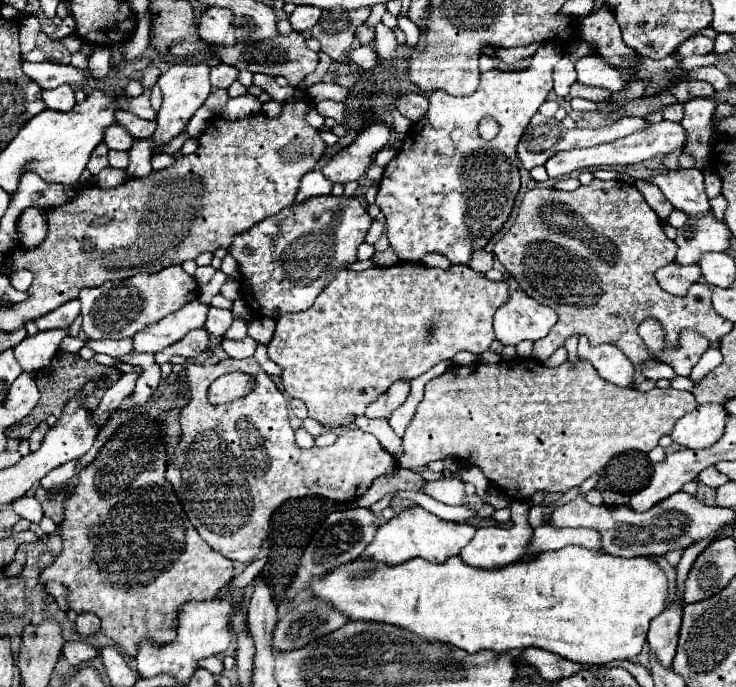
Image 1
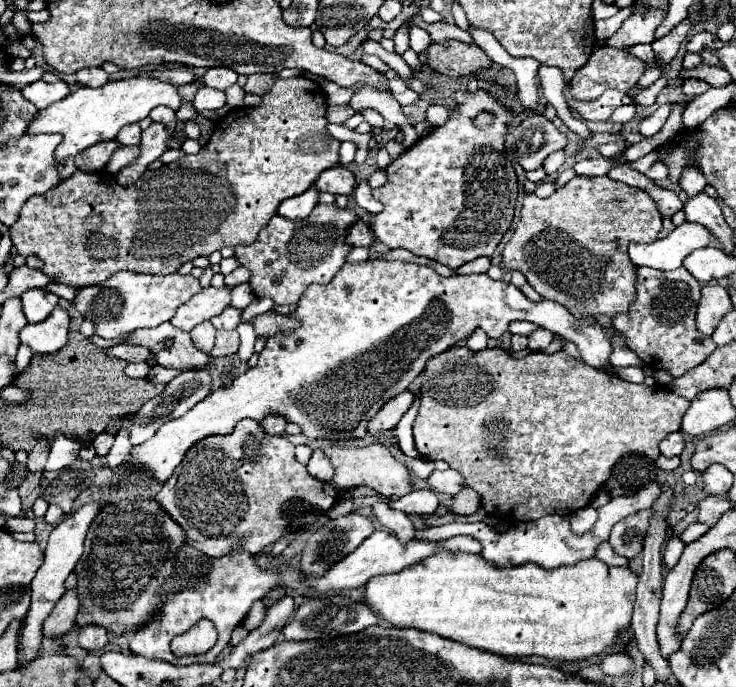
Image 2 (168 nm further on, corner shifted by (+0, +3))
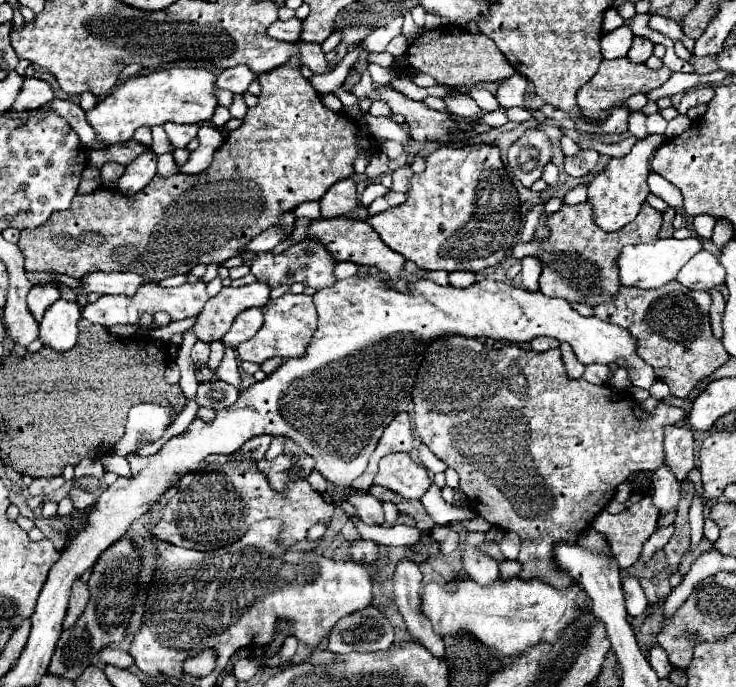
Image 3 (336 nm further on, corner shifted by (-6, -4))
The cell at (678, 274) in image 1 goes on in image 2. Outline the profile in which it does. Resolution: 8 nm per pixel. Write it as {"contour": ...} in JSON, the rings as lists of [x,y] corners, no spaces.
{"contour":[[[639,268],[637,270],[637,300],[631,304],[629,314],[615,316],[613,328],[627,338],[627,346],[651,368],[669,370],[673,376],[683,376],[687,370],[699,366],[707,360],[707,356],[717,348],[711,336],[703,336],[695,326],[695,310],[701,300],[701,284],[687,272],[687,268],[677,268],[671,272],[659,272],[655,268]]]}

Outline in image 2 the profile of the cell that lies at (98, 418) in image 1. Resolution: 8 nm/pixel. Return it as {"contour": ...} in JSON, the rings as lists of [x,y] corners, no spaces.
{"contour":[[[203,322],[199,326],[195,326],[195,332],[191,332],[191,338],[193,338],[193,344],[197,350],[209,354],[213,342],[215,342],[215,328],[211,328],[209,322]]]}

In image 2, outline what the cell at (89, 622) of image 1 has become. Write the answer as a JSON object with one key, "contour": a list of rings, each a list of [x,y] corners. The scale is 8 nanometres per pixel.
{"contour":[[[87,624],[79,628],[79,646],[85,650],[97,650],[107,644],[107,630],[103,626]]]}

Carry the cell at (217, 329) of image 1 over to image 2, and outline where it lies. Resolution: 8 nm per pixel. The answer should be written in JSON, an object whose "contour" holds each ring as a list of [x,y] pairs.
{"contour":[[[225,308],[219,316],[211,318],[211,324],[217,330],[235,330],[237,324],[241,322],[239,316],[241,316],[241,310],[237,310],[237,308]]]}

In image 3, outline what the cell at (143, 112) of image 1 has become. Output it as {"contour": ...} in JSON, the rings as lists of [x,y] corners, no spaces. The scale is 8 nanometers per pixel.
{"contour":[[[167,123],[163,127],[165,127],[165,133],[169,135],[169,139],[171,139],[175,149],[187,147],[189,141],[193,137],[197,137],[197,131],[199,131],[199,125],[175,125],[175,123]]]}

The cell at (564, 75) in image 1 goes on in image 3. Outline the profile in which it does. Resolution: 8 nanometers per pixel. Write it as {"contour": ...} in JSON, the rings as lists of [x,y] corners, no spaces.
{"contour":[[[589,149],[589,151],[579,151],[573,157],[565,157],[563,161],[563,171],[571,177],[583,177],[589,175],[597,169],[597,161],[599,161],[599,153]]]}

